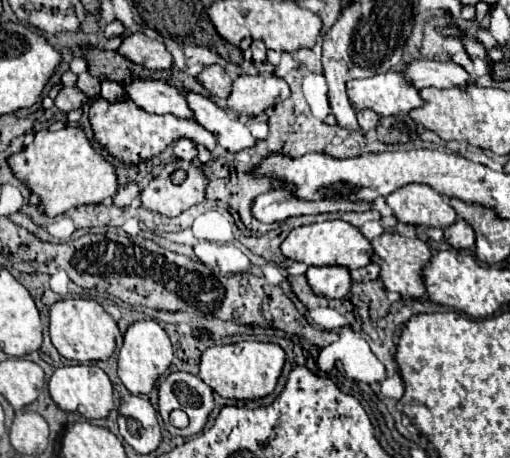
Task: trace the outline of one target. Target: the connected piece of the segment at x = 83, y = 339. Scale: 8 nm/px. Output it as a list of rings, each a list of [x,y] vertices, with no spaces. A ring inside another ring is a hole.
[[[69,298],[55,302],[49,312],[51,326],[51,342],[57,348],[57,352],[73,362],[97,362],[97,360],[107,360],[113,350],[115,350],[115,338],[119,334],[119,328],[115,320],[103,310],[103,306],[95,300],[85,300],[85,298]]]

